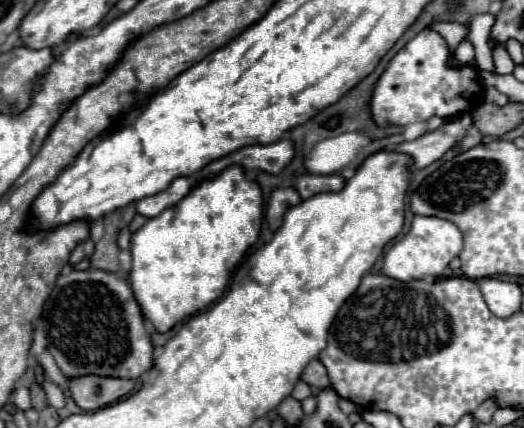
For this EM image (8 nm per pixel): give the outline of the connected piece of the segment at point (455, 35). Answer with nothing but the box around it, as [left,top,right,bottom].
[431,22,467,66]

